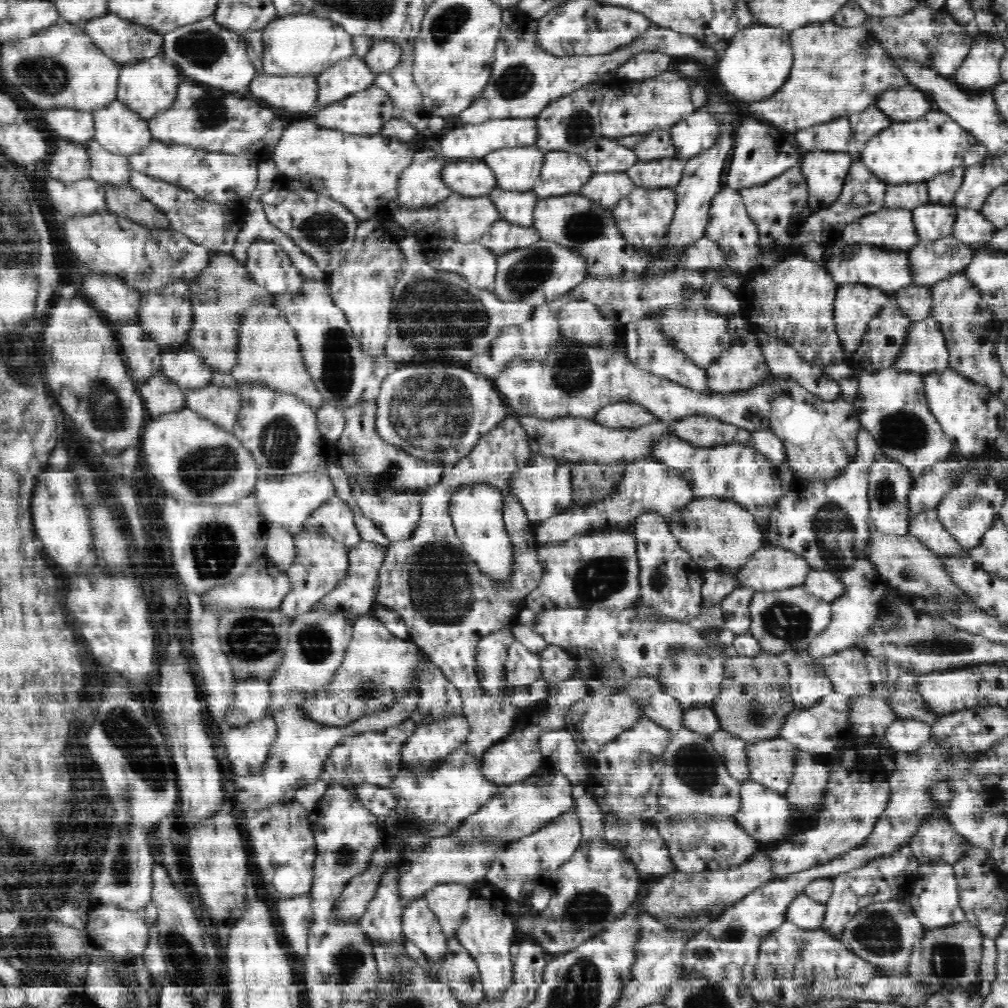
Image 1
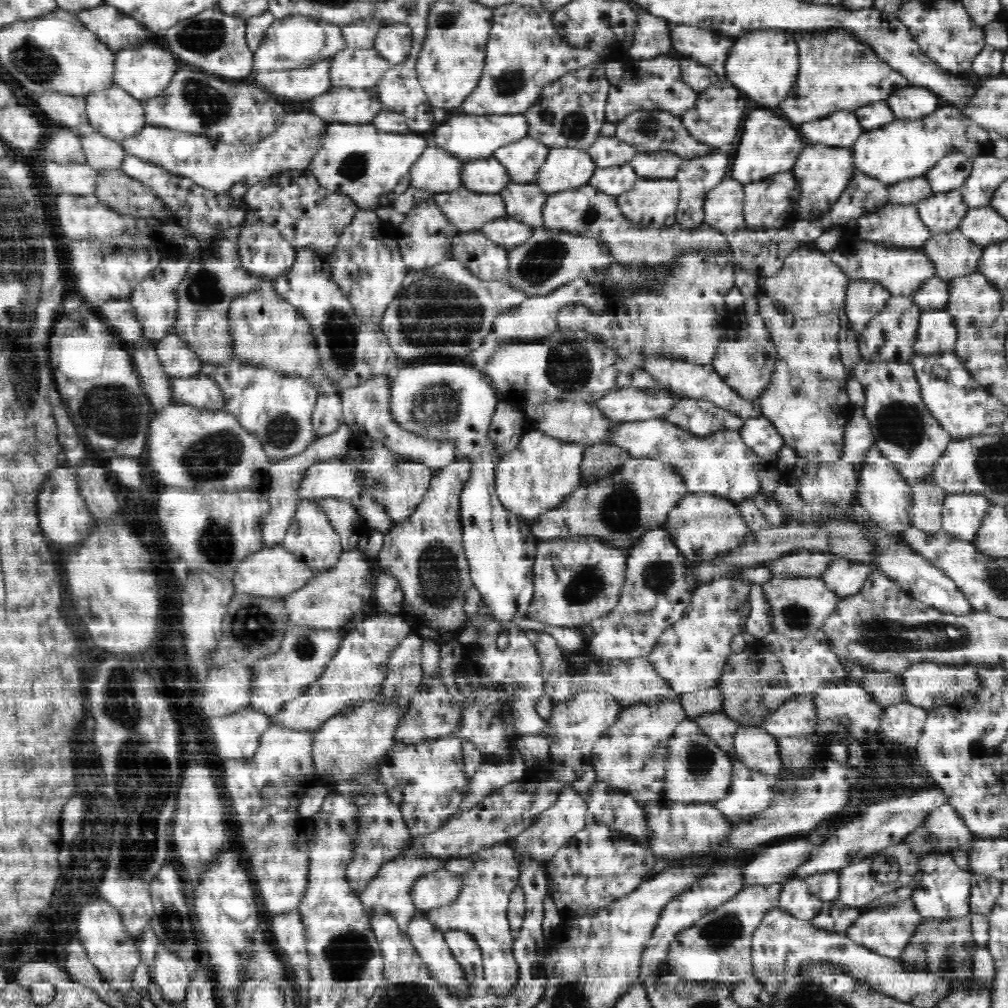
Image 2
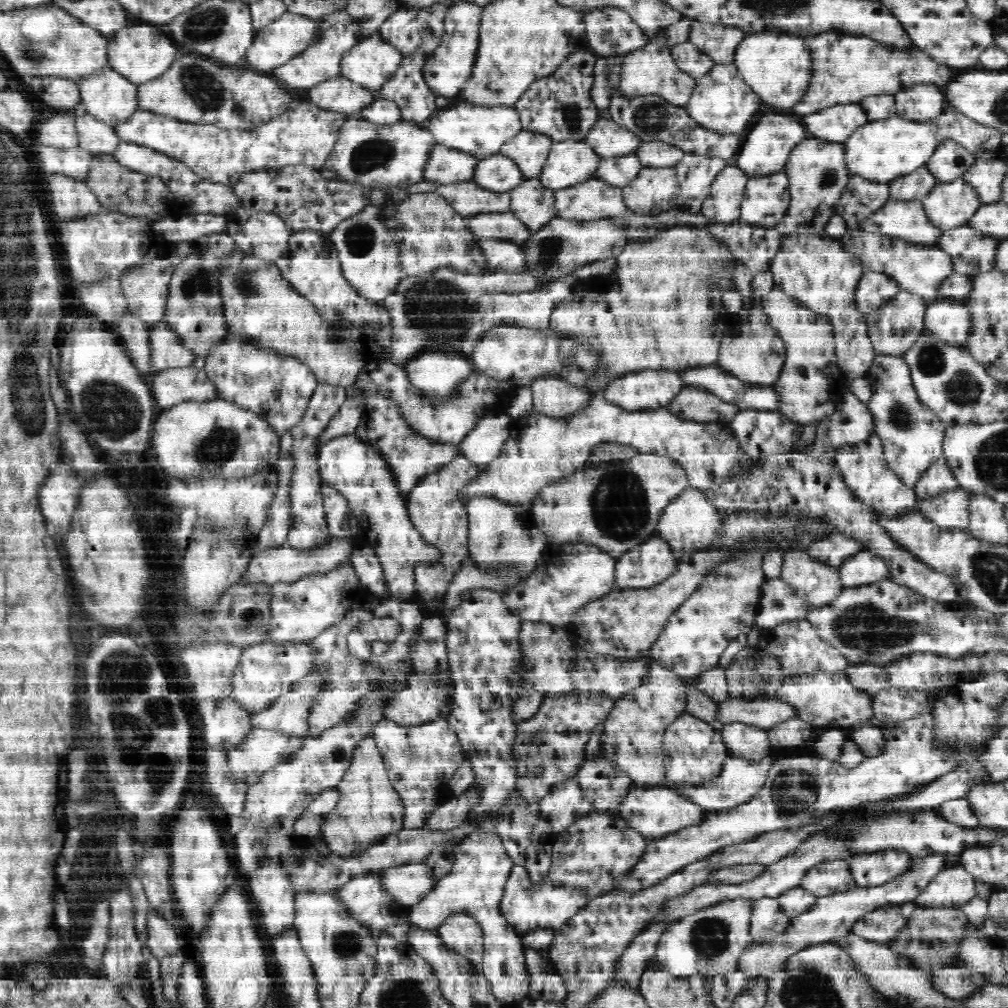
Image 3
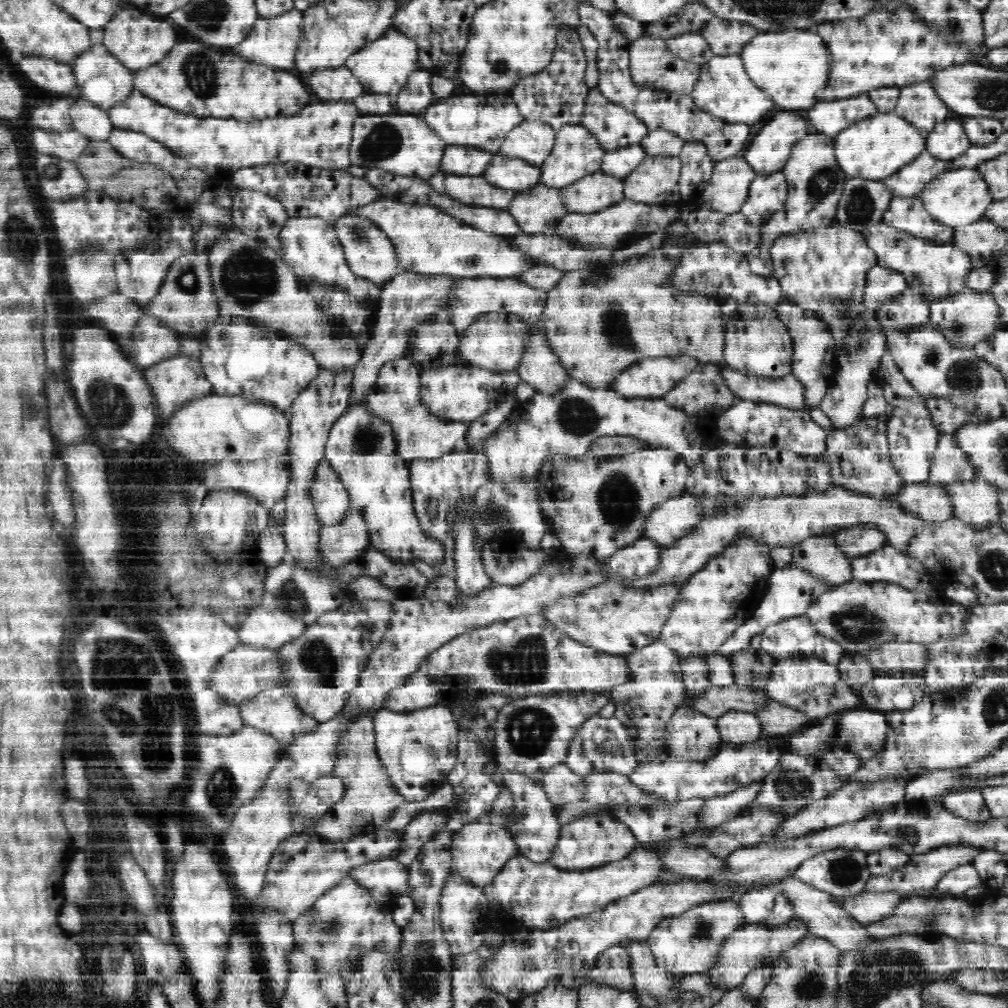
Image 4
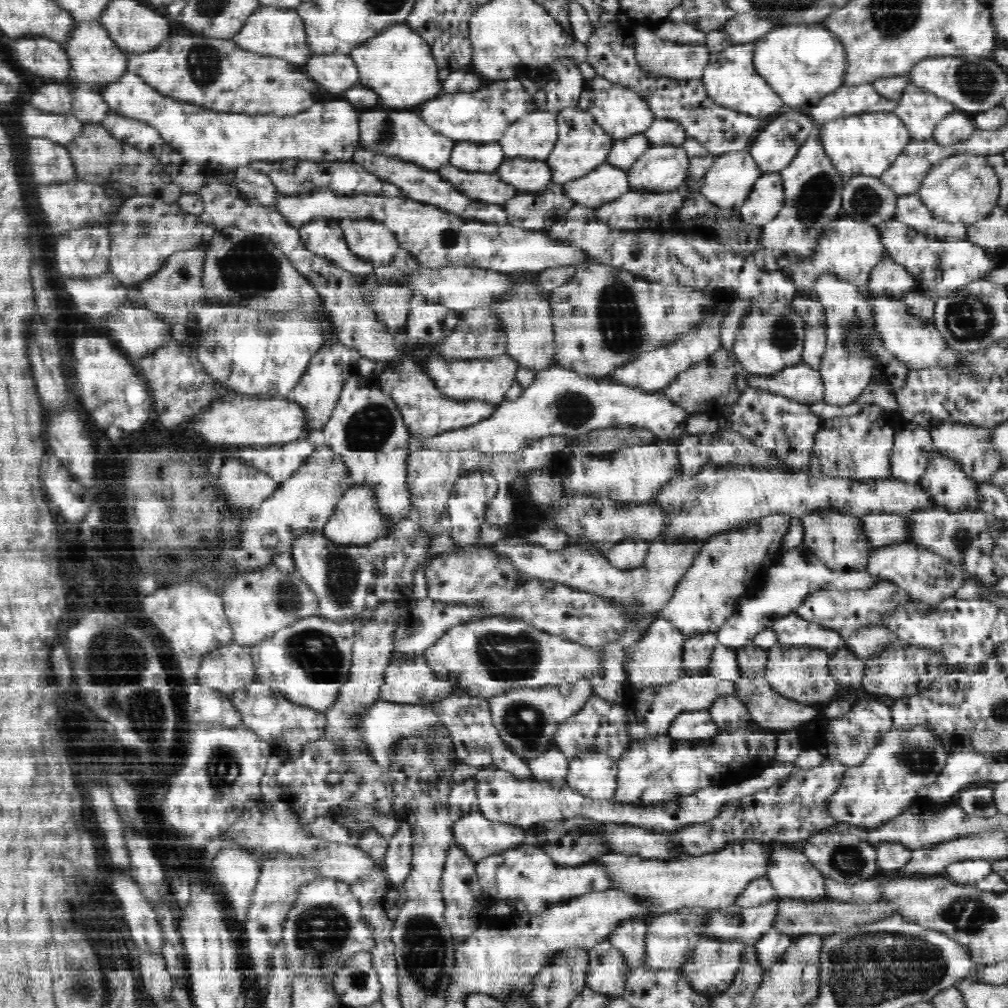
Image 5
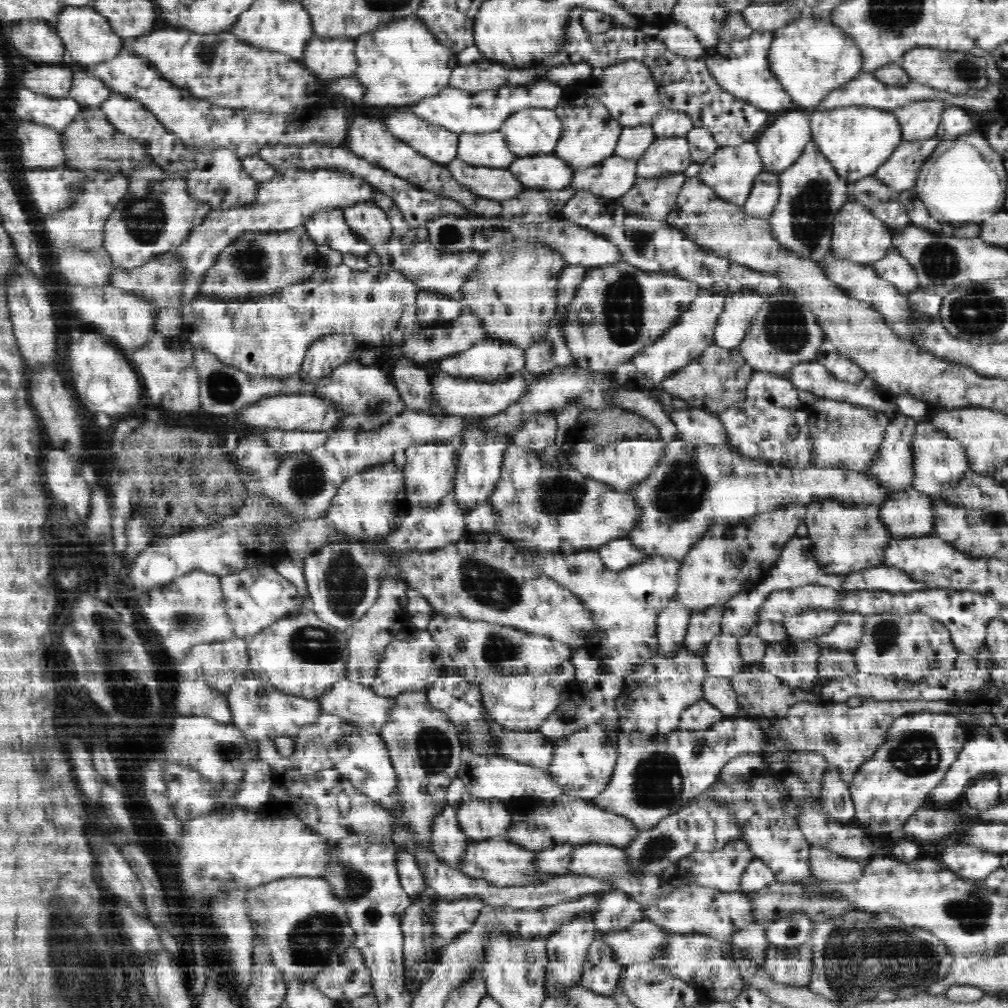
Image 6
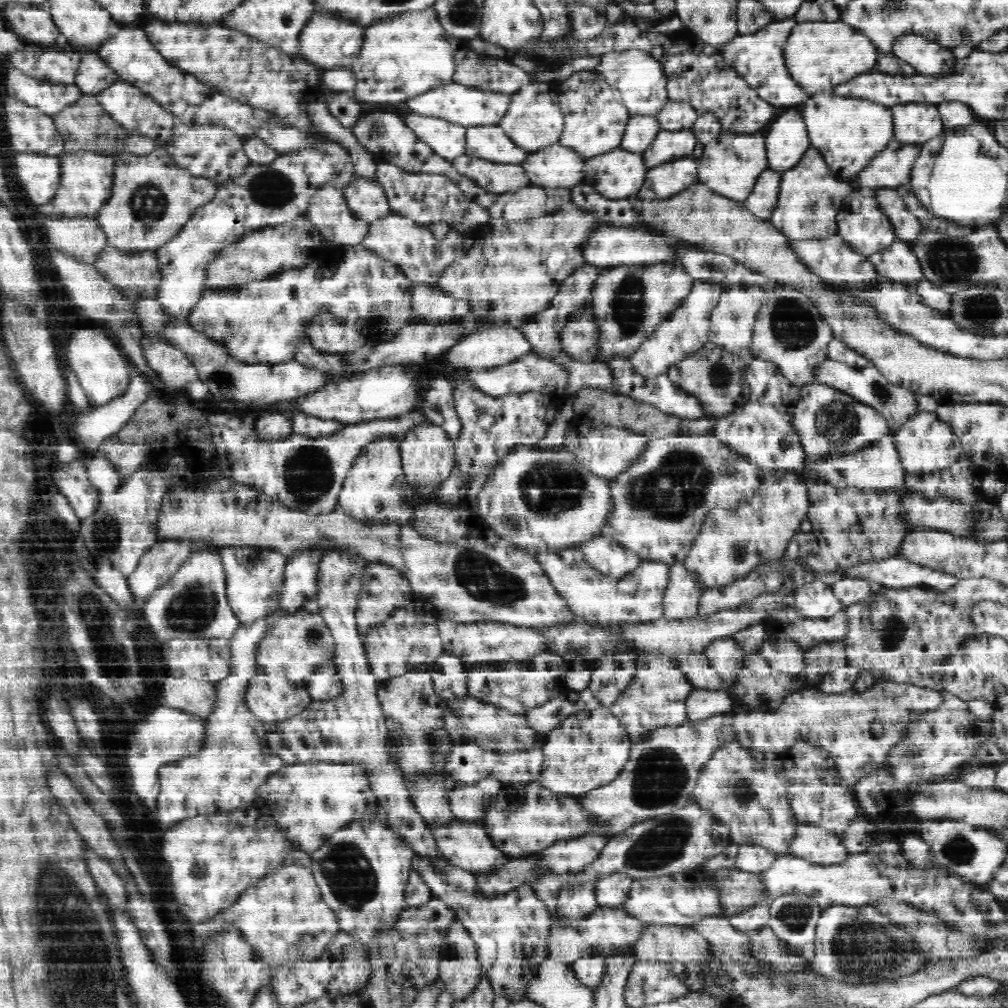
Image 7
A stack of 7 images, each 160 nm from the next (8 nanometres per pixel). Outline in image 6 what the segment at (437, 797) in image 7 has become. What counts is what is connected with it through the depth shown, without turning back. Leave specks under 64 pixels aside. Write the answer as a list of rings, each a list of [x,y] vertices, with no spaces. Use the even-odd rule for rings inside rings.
[[[447,806],[443,814],[439,815],[433,825],[432,850],[438,859],[443,860],[450,867],[460,870],[458,862],[462,858],[463,848],[468,844],[468,839],[458,825],[457,808]]]

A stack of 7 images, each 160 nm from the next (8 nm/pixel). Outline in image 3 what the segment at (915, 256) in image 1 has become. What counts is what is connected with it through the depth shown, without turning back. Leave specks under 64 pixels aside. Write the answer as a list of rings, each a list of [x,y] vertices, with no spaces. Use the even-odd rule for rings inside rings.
[[[966,224],[942,231],[936,245],[952,255],[953,272],[973,277],[979,272],[990,272],[1001,242],[996,235]]]

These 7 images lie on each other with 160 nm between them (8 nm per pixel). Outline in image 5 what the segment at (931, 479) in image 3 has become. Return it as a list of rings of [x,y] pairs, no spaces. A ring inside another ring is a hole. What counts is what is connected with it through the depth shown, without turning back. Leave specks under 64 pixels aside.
[[[942,422],[939,426],[930,429],[932,446],[957,460],[958,464],[962,464],[965,473],[976,483],[990,481],[991,476],[1002,467],[1003,456],[992,444],[994,432],[996,427],[960,422]]]

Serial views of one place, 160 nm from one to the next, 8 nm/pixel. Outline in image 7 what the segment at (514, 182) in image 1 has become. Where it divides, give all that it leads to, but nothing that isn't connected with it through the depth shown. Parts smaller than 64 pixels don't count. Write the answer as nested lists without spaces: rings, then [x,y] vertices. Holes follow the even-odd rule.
[[[531,81],[524,83],[518,90],[510,94],[510,106],[507,107],[506,115],[498,124],[518,146],[524,147],[530,153],[535,153],[559,142],[563,133],[564,121],[565,114],[561,110],[554,84]]]

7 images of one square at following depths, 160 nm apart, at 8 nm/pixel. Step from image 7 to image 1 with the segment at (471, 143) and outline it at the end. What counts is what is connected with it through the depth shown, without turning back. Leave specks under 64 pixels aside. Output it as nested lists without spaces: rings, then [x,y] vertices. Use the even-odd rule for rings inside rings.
[[[416,152],[412,162],[401,172],[398,181],[398,207],[417,209],[442,202],[453,191],[442,179],[442,170],[448,166],[441,152]]]

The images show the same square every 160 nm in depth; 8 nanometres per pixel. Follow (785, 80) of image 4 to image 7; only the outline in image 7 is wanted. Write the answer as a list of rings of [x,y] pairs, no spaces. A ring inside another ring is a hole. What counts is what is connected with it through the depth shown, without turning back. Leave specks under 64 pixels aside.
[[[803,22],[785,42],[784,57],[789,73],[810,95],[820,90],[831,91],[866,70],[874,70],[880,52],[873,41],[856,27],[836,22]]]

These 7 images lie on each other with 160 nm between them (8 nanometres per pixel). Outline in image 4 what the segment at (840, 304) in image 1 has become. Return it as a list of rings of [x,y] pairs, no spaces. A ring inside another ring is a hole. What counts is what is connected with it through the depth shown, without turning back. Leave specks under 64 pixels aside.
[[[876,264],[868,271],[862,305],[873,310],[880,309],[886,301],[909,288],[904,274]]]

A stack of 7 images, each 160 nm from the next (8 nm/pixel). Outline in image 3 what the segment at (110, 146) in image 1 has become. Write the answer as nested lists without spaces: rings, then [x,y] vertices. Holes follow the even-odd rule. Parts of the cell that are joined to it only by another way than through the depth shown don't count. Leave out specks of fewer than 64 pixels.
[[[112,67],[83,75],[79,87],[86,112],[112,127],[128,120],[140,109],[138,85]]]

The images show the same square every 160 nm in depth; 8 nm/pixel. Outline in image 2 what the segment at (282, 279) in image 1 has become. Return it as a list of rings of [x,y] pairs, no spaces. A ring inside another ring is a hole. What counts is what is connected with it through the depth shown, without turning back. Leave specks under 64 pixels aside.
[[[263,221],[242,225],[238,254],[242,258],[242,266],[250,274],[266,274],[266,278],[276,280],[278,274],[294,262],[295,252],[275,226]]]

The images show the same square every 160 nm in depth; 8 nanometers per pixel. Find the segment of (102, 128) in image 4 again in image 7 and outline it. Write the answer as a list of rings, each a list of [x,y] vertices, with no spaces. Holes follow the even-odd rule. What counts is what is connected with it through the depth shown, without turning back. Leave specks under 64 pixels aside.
[[[98,50],[82,51],[75,84],[80,87],[83,95],[96,95],[106,90],[116,78],[116,71],[98,55]]]

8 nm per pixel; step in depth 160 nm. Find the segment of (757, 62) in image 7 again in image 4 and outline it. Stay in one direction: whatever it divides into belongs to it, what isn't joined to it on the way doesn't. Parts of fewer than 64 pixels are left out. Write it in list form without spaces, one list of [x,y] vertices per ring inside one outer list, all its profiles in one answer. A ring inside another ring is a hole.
[[[739,54],[714,55],[710,62],[700,66],[701,72],[698,82],[690,95],[700,109],[703,109],[717,118],[726,120],[726,123],[748,123],[753,125],[756,120],[764,118],[775,102],[758,87],[745,71],[745,65]]]

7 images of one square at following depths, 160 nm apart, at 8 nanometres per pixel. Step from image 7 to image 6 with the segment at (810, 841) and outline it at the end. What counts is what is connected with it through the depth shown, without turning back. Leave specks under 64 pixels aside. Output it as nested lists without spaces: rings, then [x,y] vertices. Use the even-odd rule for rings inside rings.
[[[810,847],[810,853],[810,869],[820,880],[852,882],[860,876],[861,864],[854,860],[838,857],[820,847]]]

